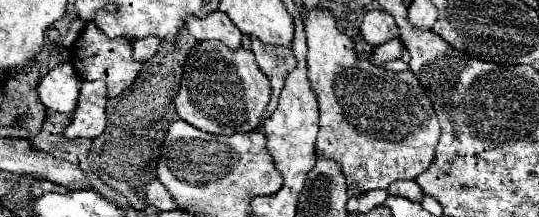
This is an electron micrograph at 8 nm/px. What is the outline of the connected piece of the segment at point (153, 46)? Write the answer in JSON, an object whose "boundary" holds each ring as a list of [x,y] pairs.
{"boundary":[[[145,37],[145,39],[139,39],[133,43],[133,57],[137,61],[149,61],[153,57],[153,53],[157,51],[157,45],[161,41],[157,37]]]}

